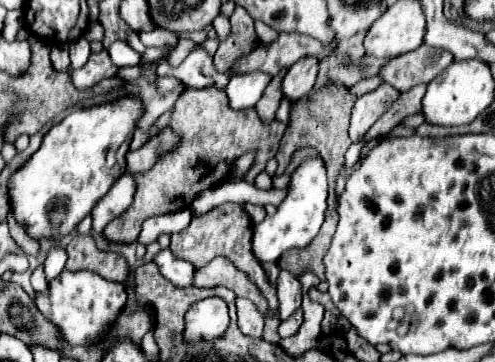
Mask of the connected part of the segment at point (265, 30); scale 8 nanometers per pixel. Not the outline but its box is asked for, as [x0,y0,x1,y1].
[254,20,279,44]

